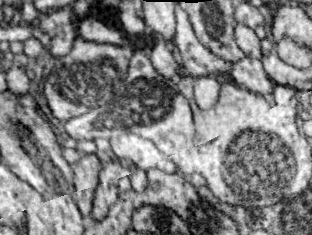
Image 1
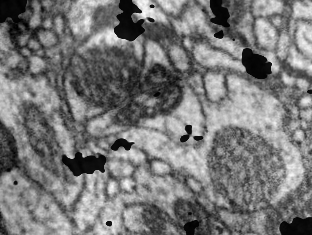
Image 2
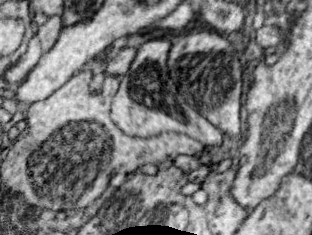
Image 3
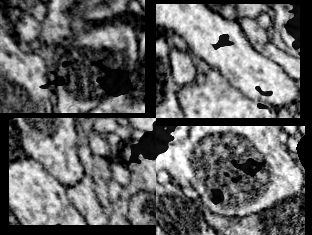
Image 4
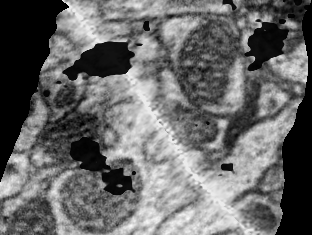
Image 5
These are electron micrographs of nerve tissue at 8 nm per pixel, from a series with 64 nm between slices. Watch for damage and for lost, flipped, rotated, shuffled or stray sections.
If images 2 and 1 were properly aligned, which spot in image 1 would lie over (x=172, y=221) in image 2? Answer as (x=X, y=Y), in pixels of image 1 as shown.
(x=179, y=217)

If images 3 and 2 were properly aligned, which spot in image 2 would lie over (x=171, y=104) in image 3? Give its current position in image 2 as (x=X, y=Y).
(x=138, y=105)

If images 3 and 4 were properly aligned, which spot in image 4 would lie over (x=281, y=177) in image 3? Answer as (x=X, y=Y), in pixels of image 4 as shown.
(x=37, y=161)

